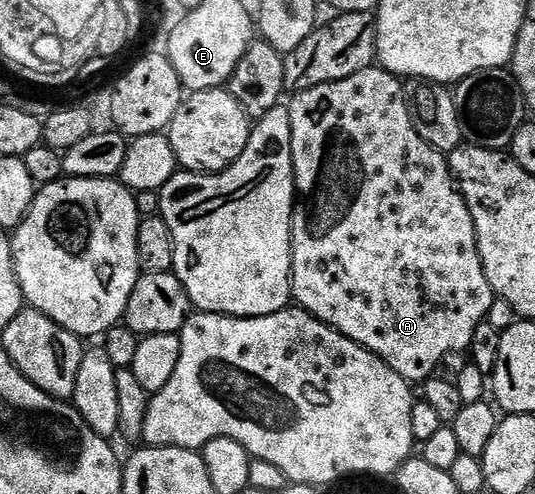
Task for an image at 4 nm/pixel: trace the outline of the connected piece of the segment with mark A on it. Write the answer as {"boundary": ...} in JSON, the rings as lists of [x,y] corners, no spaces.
{"boundary":[[[371,67],[360,71],[356,75],[348,75],[348,79],[340,79],[332,83],[324,83],[320,87],[312,87],[305,89],[304,92],[297,94],[293,98],[294,102],[289,102],[290,110],[290,126],[292,127],[292,159],[294,160],[294,187],[296,190],[296,204],[294,207],[294,219],[290,231],[290,276],[292,278],[292,297],[301,308],[305,309],[311,317],[317,321],[322,321],[325,325],[329,325],[331,329],[336,329],[348,339],[352,339],[360,347],[364,347],[368,351],[372,351],[384,363],[388,363],[388,367],[392,367],[392,371],[396,371],[396,375],[400,375],[405,381],[411,383],[425,383],[435,376],[434,368],[445,359],[449,353],[465,354],[469,350],[472,343],[472,337],[476,332],[476,327],[485,322],[488,311],[492,307],[492,303],[496,300],[492,287],[488,283],[488,279],[484,275],[484,267],[480,259],[480,251],[478,250],[478,240],[476,239],[476,227],[472,223],[472,215],[468,211],[466,201],[462,198],[462,193],[454,180],[453,173],[450,172],[450,162],[443,154],[434,149],[424,138],[416,131],[416,127],[410,118],[410,112],[406,106],[406,91],[403,82],[395,77],[393,73],[381,67]]]}

